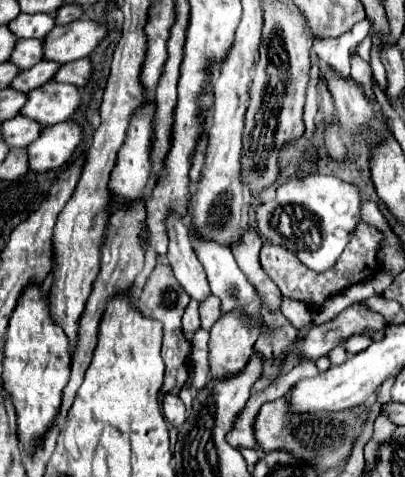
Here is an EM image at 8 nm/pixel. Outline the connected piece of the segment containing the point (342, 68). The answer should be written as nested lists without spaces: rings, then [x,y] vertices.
[[[360,21],[352,31],[338,39],[314,39],[314,53],[320,57],[324,67],[338,71],[340,77],[350,77],[350,49],[356,47],[370,33],[370,21]]]

